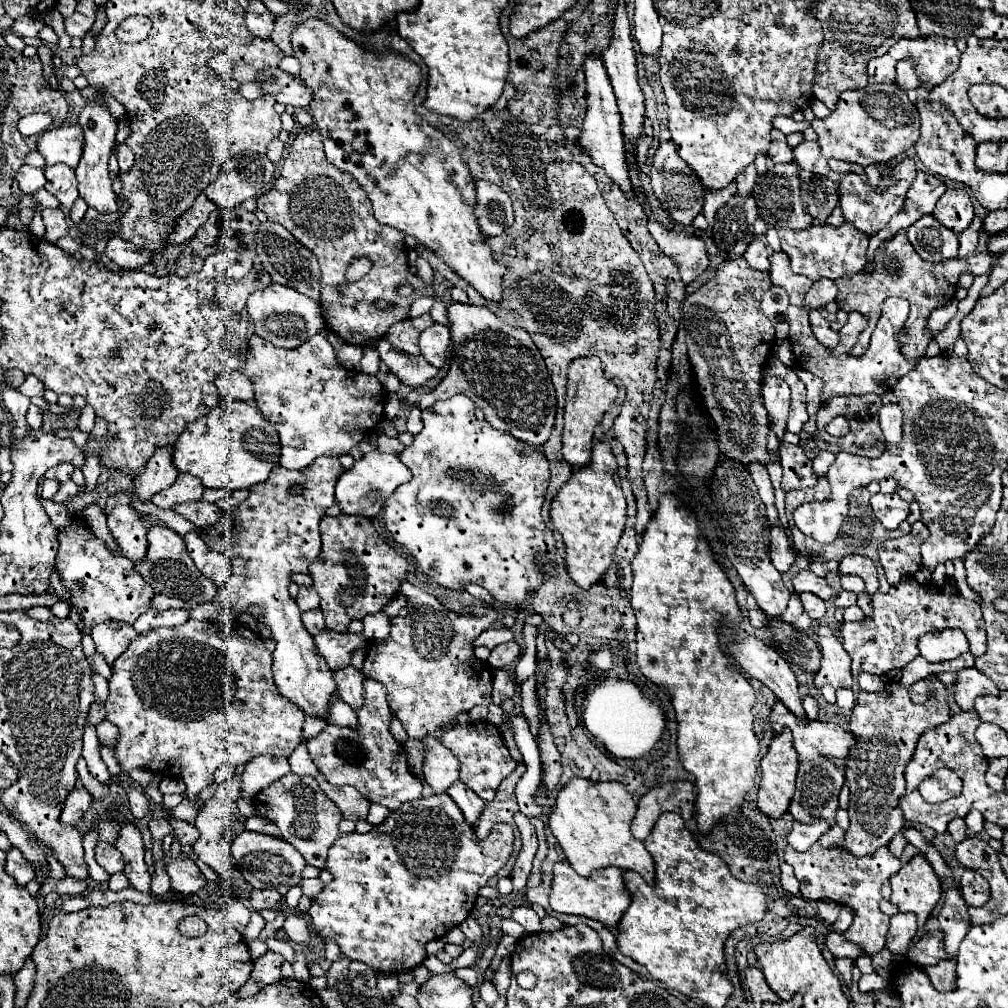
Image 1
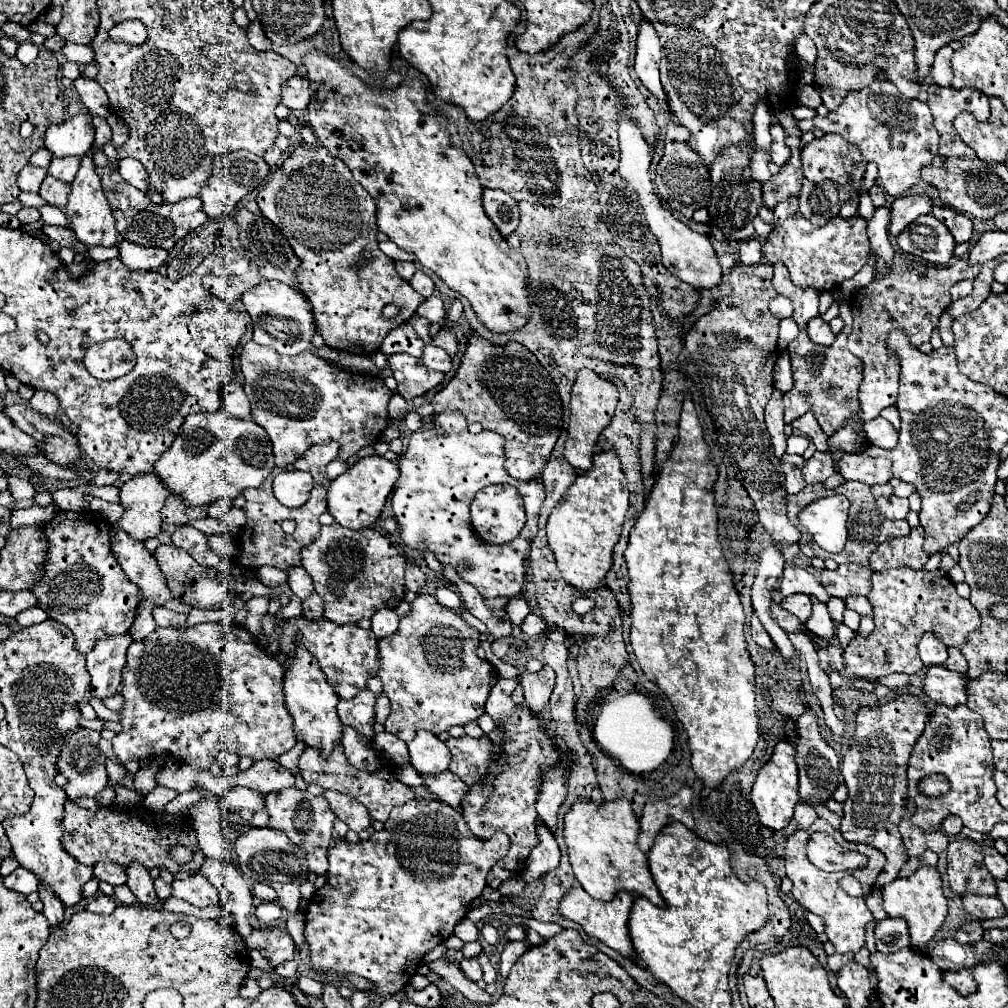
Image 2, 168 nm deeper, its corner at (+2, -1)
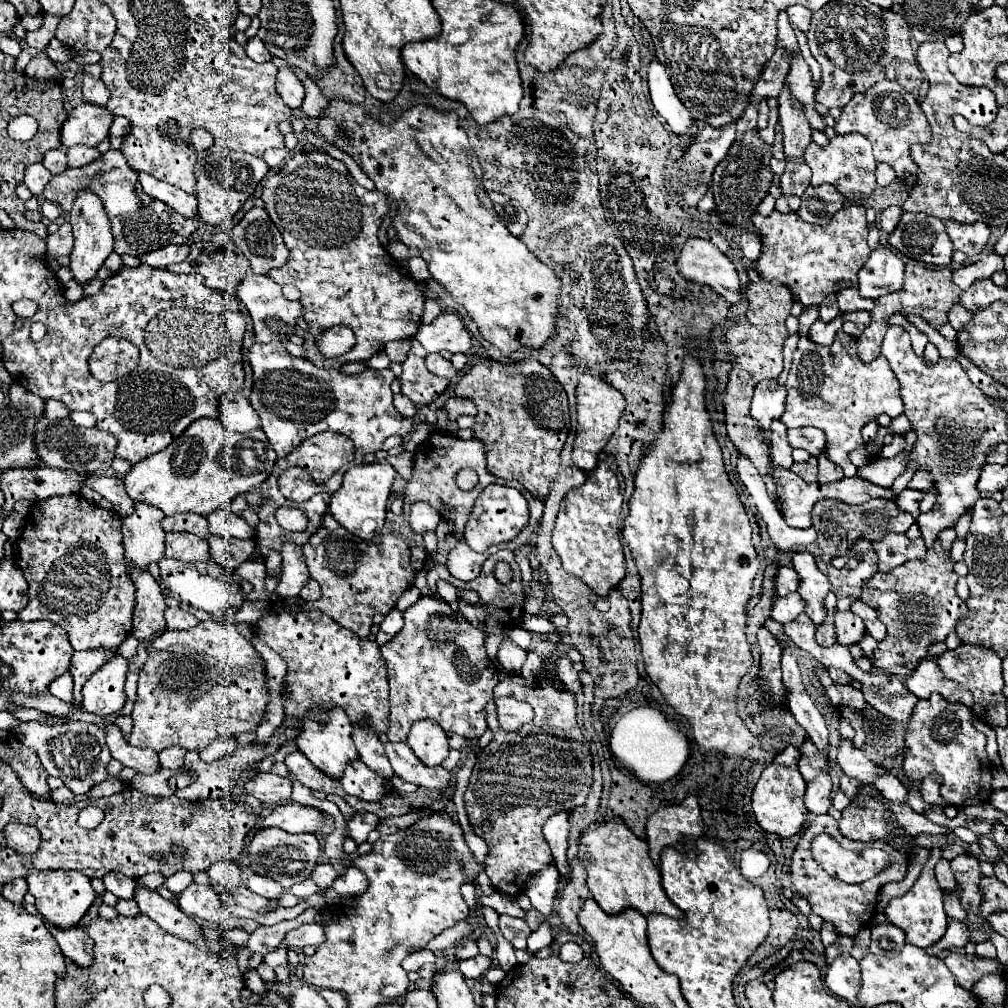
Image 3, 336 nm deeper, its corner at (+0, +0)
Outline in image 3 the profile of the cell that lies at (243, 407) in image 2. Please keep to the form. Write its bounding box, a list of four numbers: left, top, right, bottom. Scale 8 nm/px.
[219,393,261,433]

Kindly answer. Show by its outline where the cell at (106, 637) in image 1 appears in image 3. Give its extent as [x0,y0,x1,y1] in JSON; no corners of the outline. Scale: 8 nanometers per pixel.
[83,655,127,715]

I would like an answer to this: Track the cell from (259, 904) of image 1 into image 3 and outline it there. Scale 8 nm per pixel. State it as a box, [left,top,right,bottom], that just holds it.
[247,875,283,899]

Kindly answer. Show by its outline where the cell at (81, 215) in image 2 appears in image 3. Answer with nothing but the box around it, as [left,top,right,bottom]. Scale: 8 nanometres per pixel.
[69,189,113,283]

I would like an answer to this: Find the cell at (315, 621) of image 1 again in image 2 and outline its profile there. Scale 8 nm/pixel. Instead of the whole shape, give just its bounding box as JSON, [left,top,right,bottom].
[303,594,323,622]

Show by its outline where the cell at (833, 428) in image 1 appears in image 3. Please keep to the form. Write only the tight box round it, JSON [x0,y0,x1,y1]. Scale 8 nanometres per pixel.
[783,306,903,477]

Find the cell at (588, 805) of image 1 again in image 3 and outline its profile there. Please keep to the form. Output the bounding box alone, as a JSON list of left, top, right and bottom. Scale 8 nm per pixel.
[577,817,683,917]

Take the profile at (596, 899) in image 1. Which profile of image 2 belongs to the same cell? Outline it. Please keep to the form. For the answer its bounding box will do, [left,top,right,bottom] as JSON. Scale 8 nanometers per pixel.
[559,886,635,960]

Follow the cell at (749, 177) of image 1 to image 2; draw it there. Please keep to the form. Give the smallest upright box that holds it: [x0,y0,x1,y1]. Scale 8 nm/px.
[751,150,771,182]

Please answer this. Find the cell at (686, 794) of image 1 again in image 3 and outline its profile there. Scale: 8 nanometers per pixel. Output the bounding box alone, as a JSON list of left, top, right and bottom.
[647,795,703,863]

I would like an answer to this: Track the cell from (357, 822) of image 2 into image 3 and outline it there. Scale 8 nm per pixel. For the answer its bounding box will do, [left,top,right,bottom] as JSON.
[347,813,379,843]

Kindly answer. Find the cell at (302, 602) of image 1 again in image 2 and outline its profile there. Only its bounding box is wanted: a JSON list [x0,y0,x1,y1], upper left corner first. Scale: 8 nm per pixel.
[287,566,313,600]

